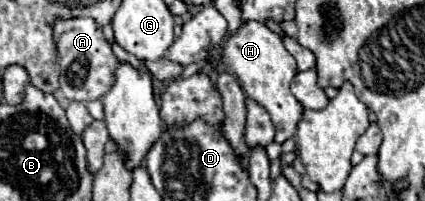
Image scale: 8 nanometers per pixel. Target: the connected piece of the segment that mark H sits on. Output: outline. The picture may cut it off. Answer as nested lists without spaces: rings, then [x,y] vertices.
[[[249,21],[239,27],[235,35],[229,35],[223,45],[223,57],[229,73],[237,77],[247,97],[255,99],[261,107],[267,109],[275,125],[275,141],[283,143],[297,133],[297,125],[303,117],[303,105],[291,93],[291,81],[297,73],[293,57],[283,47],[279,35],[275,35],[267,25]]]

